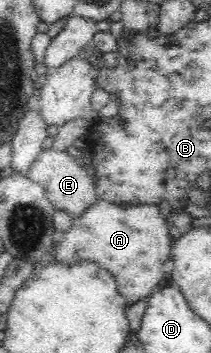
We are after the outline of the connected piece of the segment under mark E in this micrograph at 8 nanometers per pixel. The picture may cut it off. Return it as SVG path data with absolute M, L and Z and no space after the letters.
M50 148L50 150L41 151L34 165L31 165L28 170L28 179L41 184L46 198L50 205L54 206L55 211L62 211L74 219L86 213L99 200L95 194L94 178L76 159L58 149Z

